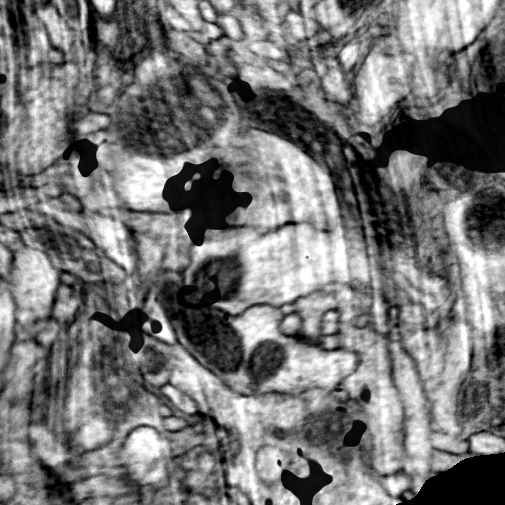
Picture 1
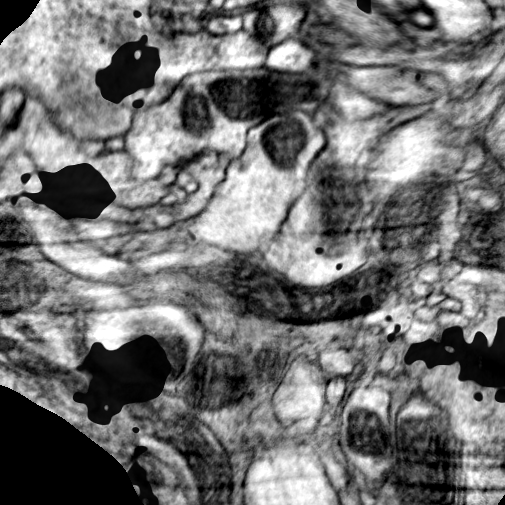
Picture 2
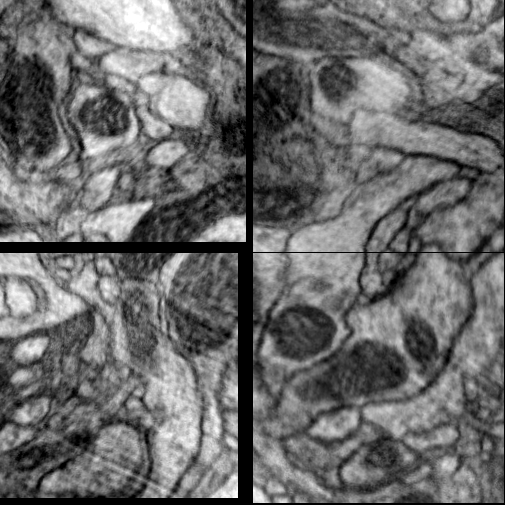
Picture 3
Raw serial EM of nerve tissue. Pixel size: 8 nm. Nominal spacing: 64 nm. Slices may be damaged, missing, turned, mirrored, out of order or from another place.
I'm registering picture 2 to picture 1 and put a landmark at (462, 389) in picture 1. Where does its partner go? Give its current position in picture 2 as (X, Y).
(26, 235)

